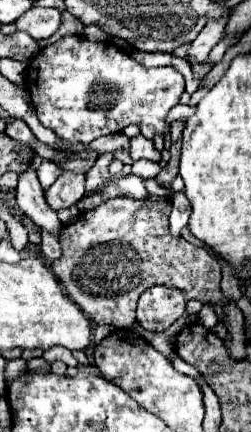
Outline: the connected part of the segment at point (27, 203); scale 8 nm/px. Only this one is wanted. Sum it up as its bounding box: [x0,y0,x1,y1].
[17,166,61,234]

